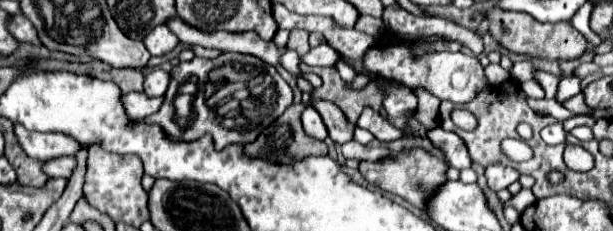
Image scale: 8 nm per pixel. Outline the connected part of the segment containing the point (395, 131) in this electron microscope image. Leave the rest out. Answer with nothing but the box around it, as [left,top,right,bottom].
[357,108,405,142]

